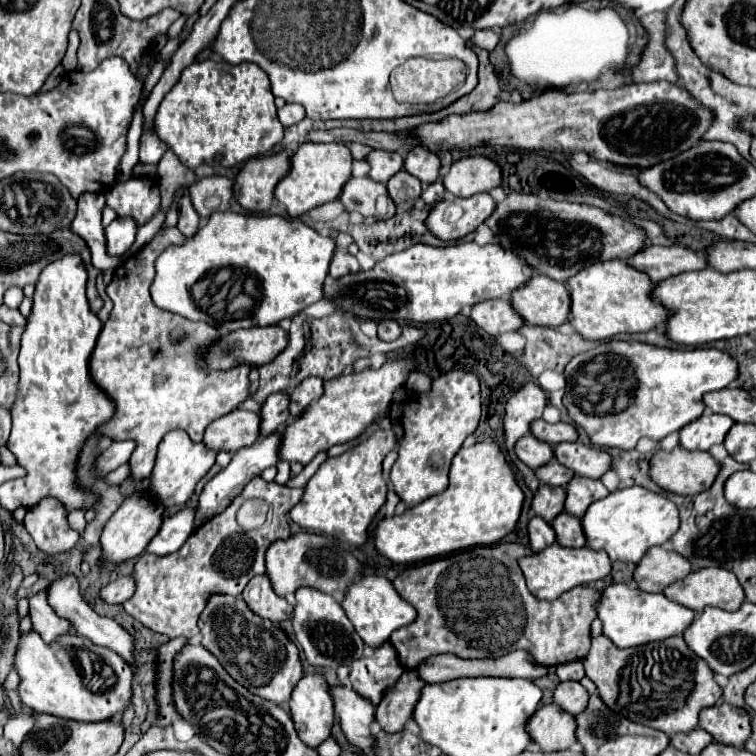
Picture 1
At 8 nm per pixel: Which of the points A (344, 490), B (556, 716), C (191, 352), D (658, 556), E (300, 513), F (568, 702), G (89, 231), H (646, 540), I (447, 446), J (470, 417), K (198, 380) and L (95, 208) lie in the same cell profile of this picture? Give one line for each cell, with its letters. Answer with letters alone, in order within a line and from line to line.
A E
B
C K
D
F
G L
H
I J

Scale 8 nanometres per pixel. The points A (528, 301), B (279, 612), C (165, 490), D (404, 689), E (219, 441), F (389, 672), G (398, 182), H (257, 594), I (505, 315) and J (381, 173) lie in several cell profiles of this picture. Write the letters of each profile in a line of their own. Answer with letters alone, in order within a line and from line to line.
A
B H
C
D
E
F
G
I
J

